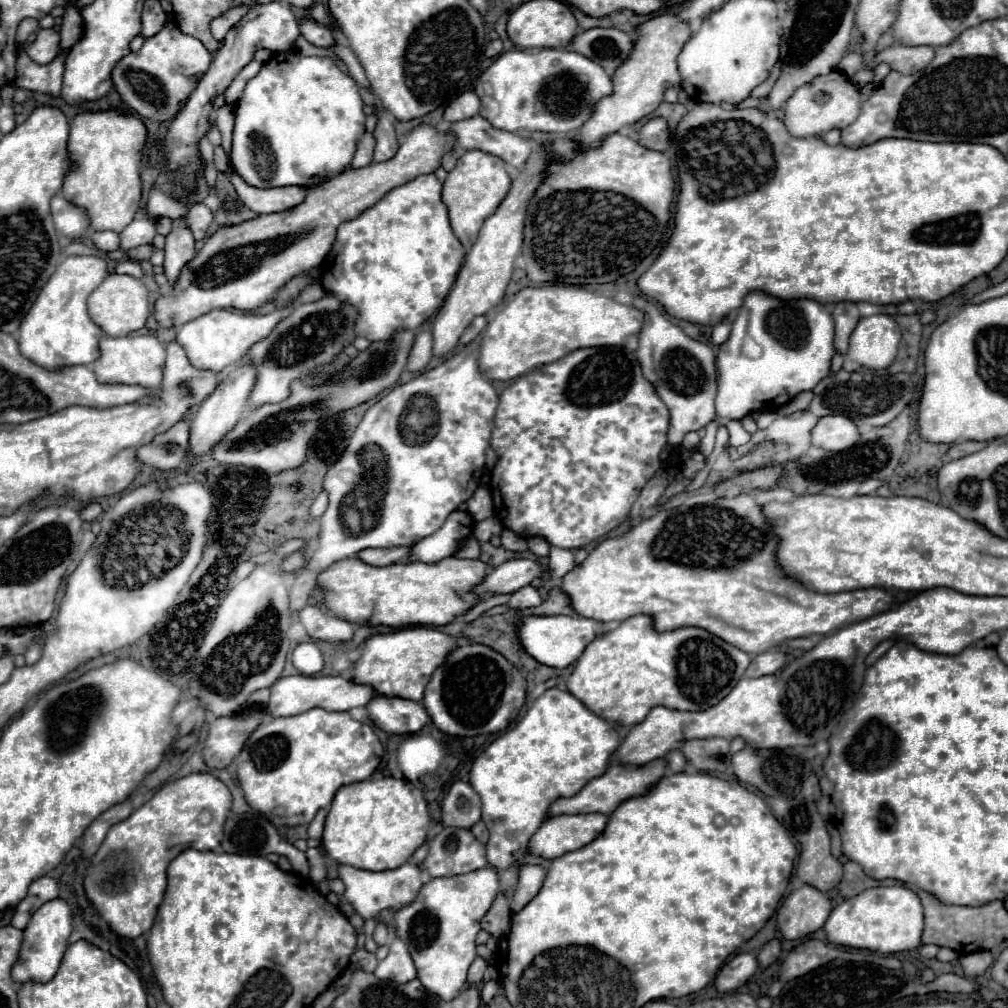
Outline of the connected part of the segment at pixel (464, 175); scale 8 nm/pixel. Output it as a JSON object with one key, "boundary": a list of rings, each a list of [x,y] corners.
{"boundary":[[[468,150],[464,152],[454,170],[448,174],[444,188],[442,188],[442,202],[448,208],[448,218],[454,236],[462,242],[464,248],[470,248],[476,242],[478,230],[482,228],[484,220],[496,212],[500,202],[506,198],[510,190],[510,174],[506,172],[506,164],[502,158],[486,154],[482,150]]]}

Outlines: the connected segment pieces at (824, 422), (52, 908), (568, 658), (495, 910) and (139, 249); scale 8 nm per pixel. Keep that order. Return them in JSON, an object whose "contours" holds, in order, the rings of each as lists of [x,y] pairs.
{"contours":[[[[844,414],[820,418],[812,430],[812,444],[828,452],[838,452],[854,446],[860,440],[858,426]]],[[[54,898],[46,904],[42,904],[30,918],[28,928],[24,930],[24,942],[20,948],[20,958],[16,966],[12,968],[12,978],[14,982],[28,982],[34,978],[36,982],[48,982],[54,978],[60,960],[68,948],[68,936],[72,932],[72,912],[74,908],[70,906],[68,900],[64,898]]],[[[520,616],[516,620],[518,640],[522,648],[540,664],[552,668],[566,668],[576,662],[582,650],[598,636],[600,622],[580,616]]],[[[498,894],[490,910],[486,912],[486,916],[480,920],[480,926],[488,934],[500,938],[506,932],[508,924],[510,924],[510,898],[506,898],[504,894]]],[[[136,246],[136,248],[130,248],[130,250],[126,250],[126,252],[124,252],[124,256],[126,256],[126,258],[136,260],[136,262],[140,262],[140,260],[148,260],[148,258],[150,258],[150,254],[152,254],[150,246]]]]}

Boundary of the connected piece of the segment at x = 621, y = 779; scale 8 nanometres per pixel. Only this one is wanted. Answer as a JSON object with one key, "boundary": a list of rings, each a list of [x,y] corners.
{"boundary":[[[662,758],[642,764],[642,766],[612,764],[604,776],[590,780],[578,794],[570,796],[570,798],[558,798],[556,802],[552,802],[546,816],[552,818],[552,816],[560,816],[560,814],[588,814],[588,812],[610,814],[614,810],[614,806],[618,806],[618,802],[622,802],[622,798],[630,798],[630,794],[642,794],[642,790],[646,790],[646,786],[650,786],[650,782],[658,782],[658,778],[662,778],[662,774],[666,774],[666,762]]]}

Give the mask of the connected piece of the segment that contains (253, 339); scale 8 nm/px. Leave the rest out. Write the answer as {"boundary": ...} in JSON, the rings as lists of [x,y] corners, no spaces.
{"boundary":[[[310,284],[306,286],[306,290],[300,292],[300,296],[290,302],[284,308],[276,308],[272,314],[268,316],[256,316],[256,314],[246,314],[246,312],[234,312],[234,310],[212,310],[196,320],[186,322],[180,330],[178,330],[178,342],[182,342],[186,356],[190,358],[192,366],[198,366],[202,370],[212,370],[212,372],[222,372],[228,370],[230,366],[236,366],[238,360],[242,360],[246,356],[246,352],[260,340],[264,340],[270,330],[282,320],[286,318],[294,306],[298,304],[308,304],[308,302],[316,302],[324,296],[326,292],[322,290],[320,284]]]}

